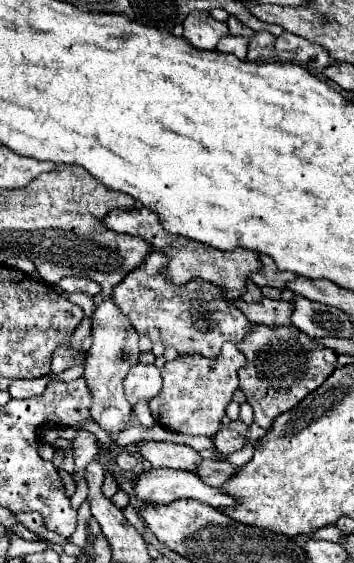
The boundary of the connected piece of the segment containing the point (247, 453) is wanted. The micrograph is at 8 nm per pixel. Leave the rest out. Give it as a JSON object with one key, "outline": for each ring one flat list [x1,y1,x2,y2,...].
{"outline":[[248,438,246,440,247,443,241,450,225,457,228,462,232,463,237,468,242,467,243,465,248,463,248,461,252,459,254,454,253,445,249,442]]}

